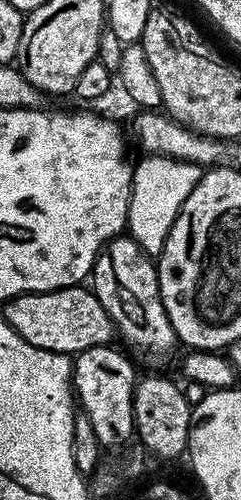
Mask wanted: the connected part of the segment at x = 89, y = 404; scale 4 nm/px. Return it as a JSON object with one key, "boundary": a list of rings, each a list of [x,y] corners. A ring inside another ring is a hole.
{"boundary":[[[113,344],[92,346],[76,355],[71,362],[71,386],[75,391],[76,401],[80,409],[88,414],[91,428],[95,428],[95,436],[99,436],[101,445],[105,448],[124,447],[135,434],[133,366],[115,347]]]}

